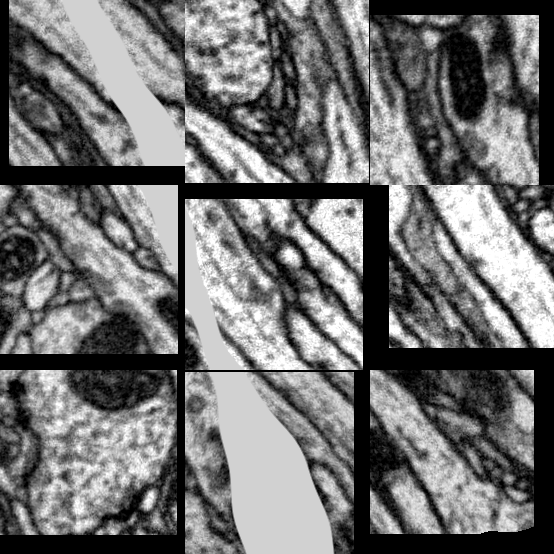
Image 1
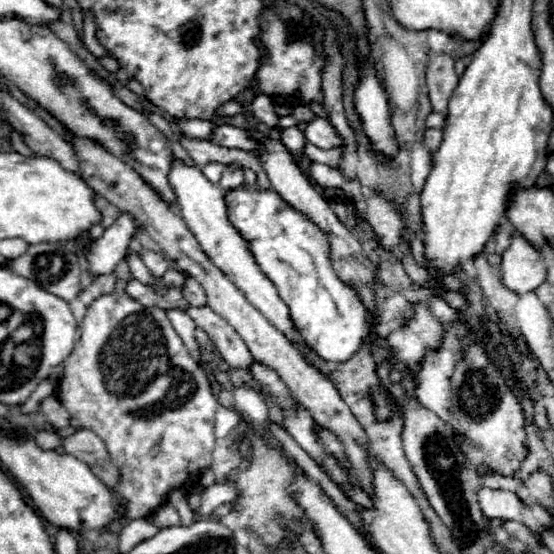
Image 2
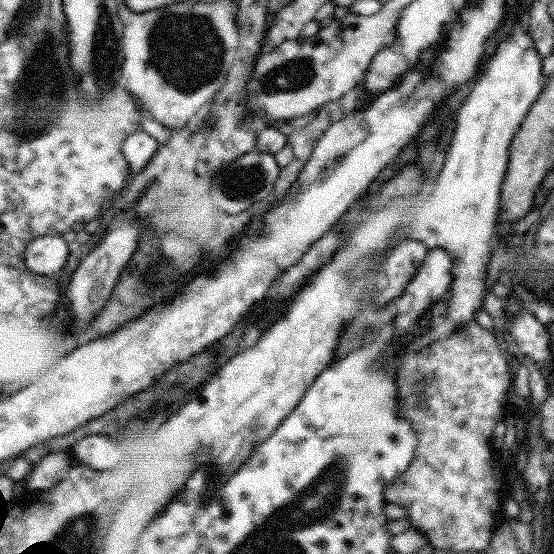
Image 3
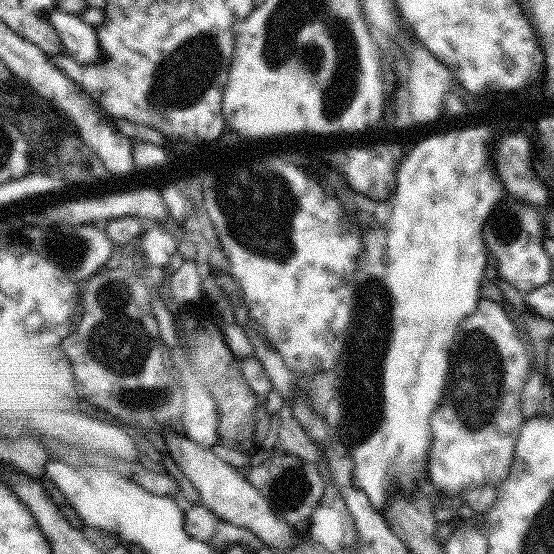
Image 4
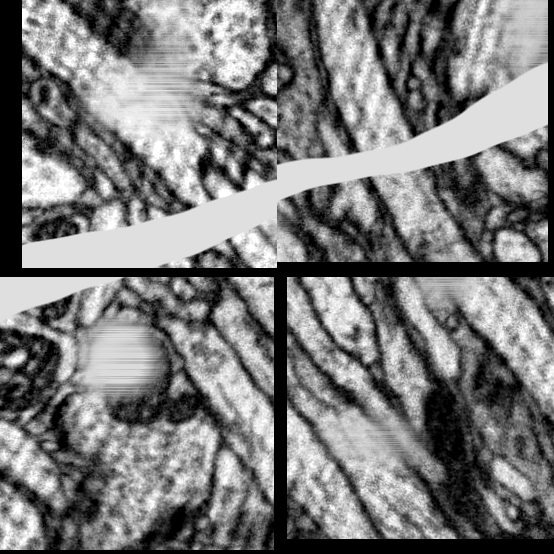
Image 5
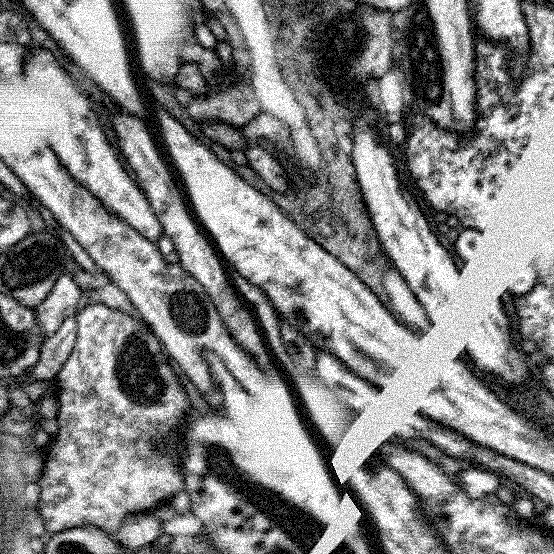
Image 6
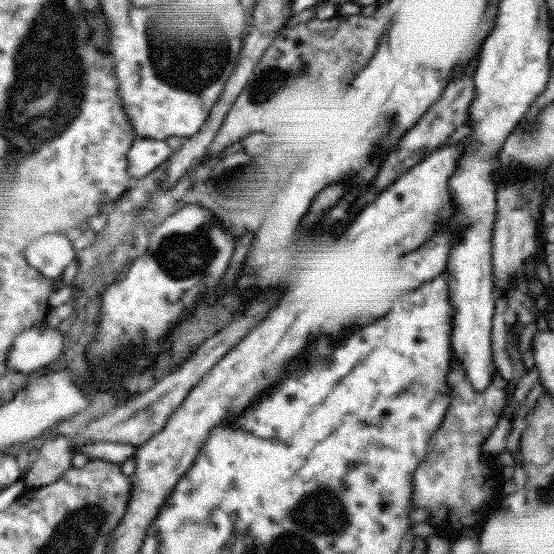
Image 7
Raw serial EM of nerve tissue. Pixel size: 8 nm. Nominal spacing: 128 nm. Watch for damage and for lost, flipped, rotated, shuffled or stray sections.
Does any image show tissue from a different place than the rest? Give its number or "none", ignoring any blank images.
none

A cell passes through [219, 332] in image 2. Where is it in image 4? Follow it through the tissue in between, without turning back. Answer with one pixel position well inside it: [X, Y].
[260, 383]

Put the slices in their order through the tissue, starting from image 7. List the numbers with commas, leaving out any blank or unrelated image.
7, 3, 6, 1, 5, 2, 4

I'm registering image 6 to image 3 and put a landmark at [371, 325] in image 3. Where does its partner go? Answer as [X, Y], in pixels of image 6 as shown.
[178, 308]

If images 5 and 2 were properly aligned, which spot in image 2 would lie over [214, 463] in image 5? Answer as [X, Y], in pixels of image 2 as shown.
[211, 449]

